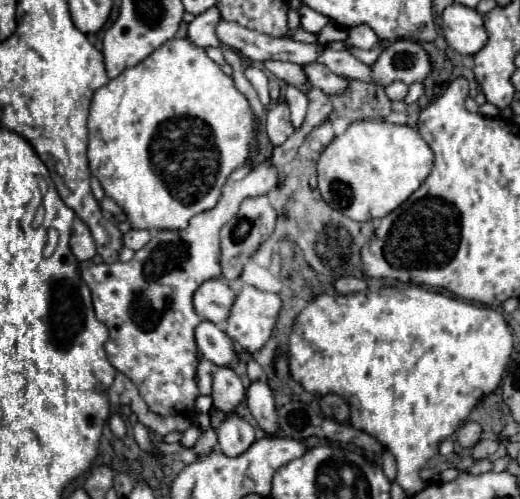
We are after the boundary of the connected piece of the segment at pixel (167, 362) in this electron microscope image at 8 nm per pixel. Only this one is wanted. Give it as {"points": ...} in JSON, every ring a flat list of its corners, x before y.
{"points":[[263,162,259,166,253,166,251,172,239,180,239,182,227,182,223,186,221,198,215,208,201,212,191,218,189,226,185,230,157,230,151,236,151,242,137,250,133,260,129,262,113,262,113,264,95,264,91,260,81,262,81,276,91,288,93,294,93,306,97,312,97,320,103,322,109,328,109,340,105,342,107,358,109,362,129,376,133,384,139,388,143,400,147,402,149,410,153,410,159,416,175,416,175,414,191,414,195,408,195,400,199,396,199,388,193,380,197,370,197,344,195,344,195,328,201,322,201,316,197,316,193,308,193,294,195,290,211,280,221,276,221,264,219,264,219,230,235,212,239,210,239,204,245,198,255,198,269,194,277,186,277,170]]}

